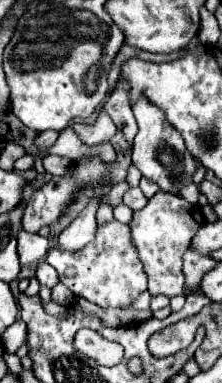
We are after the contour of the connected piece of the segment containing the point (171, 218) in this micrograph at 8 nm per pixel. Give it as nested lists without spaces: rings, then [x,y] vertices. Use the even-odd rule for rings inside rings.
[[[157,192],[143,210],[133,214],[129,222],[133,244],[139,250],[139,258],[145,264],[145,272],[149,276],[149,294],[165,294],[165,296],[183,296],[185,294],[185,274],[183,274],[183,254],[187,252],[190,241],[199,228],[203,226],[205,218],[199,206],[189,204],[181,196],[173,196],[167,192]]]

